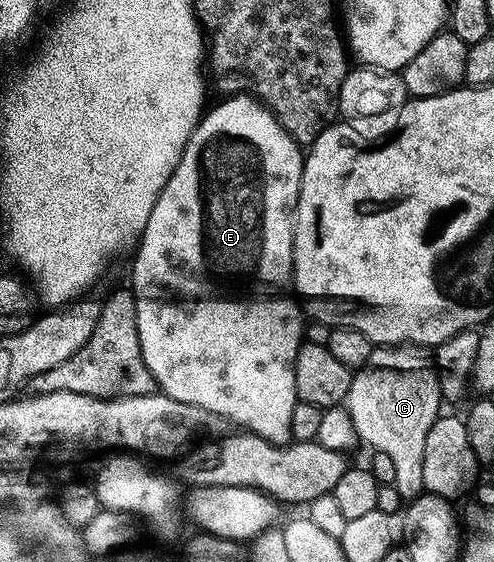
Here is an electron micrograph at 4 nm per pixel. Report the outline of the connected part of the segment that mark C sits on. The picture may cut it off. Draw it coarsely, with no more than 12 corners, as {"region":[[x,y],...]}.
{"region":[[375,347],[344,401],[404,500],[444,403],[419,347]]}

